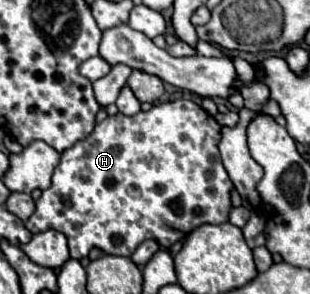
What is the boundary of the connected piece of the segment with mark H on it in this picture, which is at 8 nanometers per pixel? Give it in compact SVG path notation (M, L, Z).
M192 100L162 102L134 116L108 116L86 140L62 152L50 188L36 200L36 212L24 226L32 234L46 230L62 232L68 238L70 256L80 260L88 256L92 248L100 248L104 254L130 258L144 240L156 240L160 246L170 248L186 240L200 224L224 224L232 210L230 192L234 184L230 184L226 168L222 160L218 160L218 132L222 132L222 126Z

